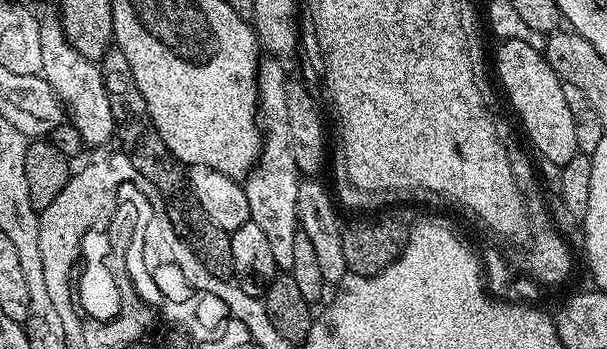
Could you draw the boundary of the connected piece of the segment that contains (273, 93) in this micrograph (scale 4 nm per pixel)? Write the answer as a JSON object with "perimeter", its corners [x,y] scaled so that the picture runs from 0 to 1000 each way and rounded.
{"perimeter":[[[455,169],[437,172],[422,198],[423,315],[437,375],[427,450],[400,524],[414,636],[423,642],[442,682],[455,771],[473,779],[483,762],[484,691],[493,668],[488,562],[496,504],[488,481],[476,390],[476,327],[470,289],[473,218],[465,195],[468,186]]]}

